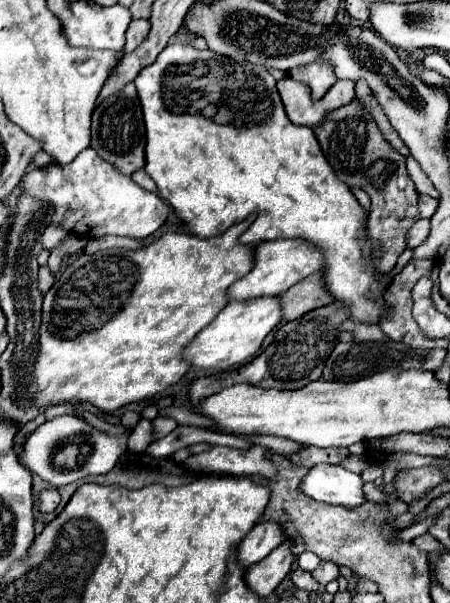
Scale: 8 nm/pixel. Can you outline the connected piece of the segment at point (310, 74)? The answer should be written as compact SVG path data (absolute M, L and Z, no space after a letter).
M314 61L302 67L294 67L288 75L292 75L292 79L306 83L312 89L312 97L320 99L338 79L334 73L334 67L328 61Z

